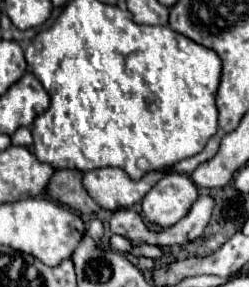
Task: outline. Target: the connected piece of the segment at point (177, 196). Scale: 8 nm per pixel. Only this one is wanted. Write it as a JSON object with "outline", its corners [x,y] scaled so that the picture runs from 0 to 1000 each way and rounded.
{"outline":[[[671,603],[566,700],[574,756],[606,784],[639,784],[655,798],[727,770],[767,714],[791,700],[799,666],[783,638],[751,610]]]}

